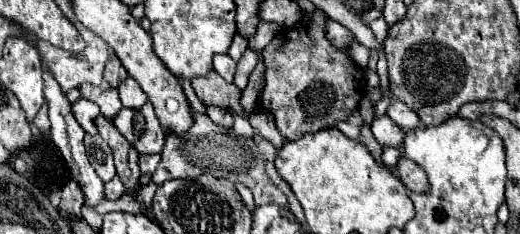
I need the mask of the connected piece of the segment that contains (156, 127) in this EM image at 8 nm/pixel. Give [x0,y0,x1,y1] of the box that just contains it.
[113,102,165,154]

